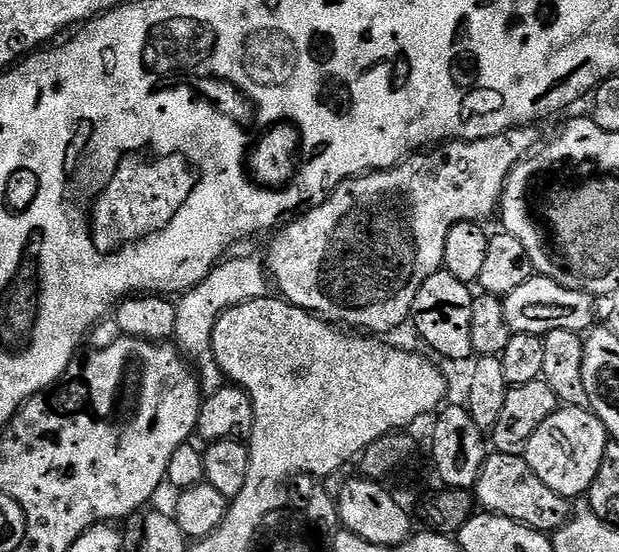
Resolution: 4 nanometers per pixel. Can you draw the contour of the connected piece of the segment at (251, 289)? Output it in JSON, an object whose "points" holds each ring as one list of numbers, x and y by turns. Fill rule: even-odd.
{"points":[[241,256,238,260,228,260,218,263,216,268,209,271,207,278,203,278,203,282,196,284,176,301,177,313,173,331,175,344,186,357,194,356,197,359,196,371,199,373,201,391,205,394,219,390,227,382,227,377,221,372,213,356,215,322,228,308,248,300,258,300,271,288,271,280,267,275,266,265,262,261,260,264,253,256]]}

